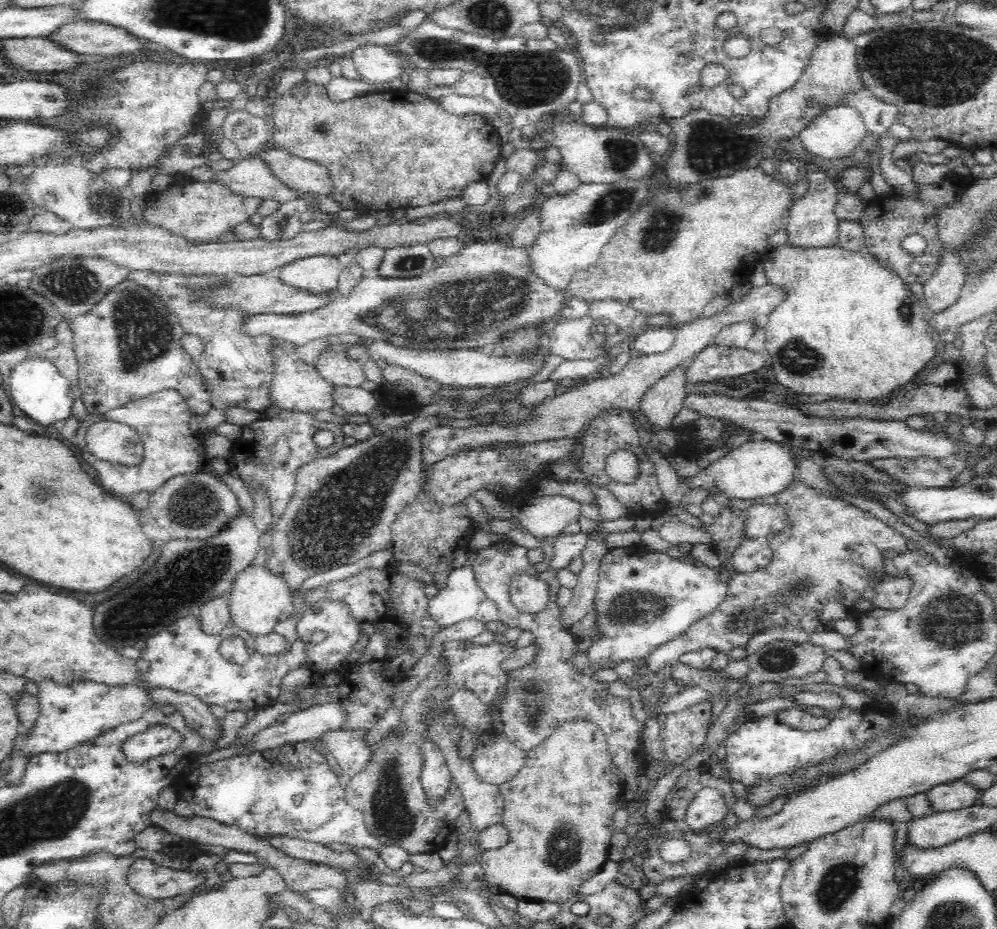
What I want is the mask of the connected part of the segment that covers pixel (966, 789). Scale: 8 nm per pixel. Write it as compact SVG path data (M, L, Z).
M958 778L932 787L926 792L935 811L966 808L980 801L981 790L974 784Z

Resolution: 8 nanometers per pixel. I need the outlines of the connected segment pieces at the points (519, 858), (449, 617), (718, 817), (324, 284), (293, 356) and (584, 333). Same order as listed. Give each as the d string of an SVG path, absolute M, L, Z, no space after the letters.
M574 717L560 724L555 732L548 736L547 740L544 740L543 744L527 752L525 765L518 771L518 774L515 774L510 782L499 787L504 807L502 823L509 828L510 840L502 848L483 849L478 857L478 863L484 868L484 880L490 885L496 886L503 893L532 901L562 903L566 902L570 896L580 892L582 884L589 878L596 876L600 872L602 864L609 859L609 846L615 832L615 814L622 809L624 804L621 800L621 782L617 774L618 769L612 762L606 736L598 723L588 718Z
M471 566L454 569L442 584L430 590L426 613L442 629L465 619L476 619L476 621L482 621L482 623L499 619L495 604L484 595L482 590L479 590Z
M703 788L688 807L687 823L690 831L706 836L725 821L726 815L727 804L722 795L712 788Z
M314 253L308 258L298 258L280 268L278 278L286 284L310 292L328 292L337 289L341 265L336 256Z
M270 336L270 344L266 351L272 363L272 382L266 396L267 407L278 407L290 411L303 411L314 413L320 410L330 410L333 406L330 390L333 386L326 382L312 365L302 362L296 345L285 338Z
M586 313L577 319L564 319L562 316L549 332L545 332L543 341L550 354L562 356L568 360L578 358L592 359L601 351L592 349L590 340L592 318Z

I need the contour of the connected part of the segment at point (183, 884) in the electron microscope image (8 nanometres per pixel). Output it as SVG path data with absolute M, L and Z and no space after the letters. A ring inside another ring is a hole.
M138 857L131 862L127 883L137 893L150 898L172 898L198 888L192 871L164 868L150 858Z

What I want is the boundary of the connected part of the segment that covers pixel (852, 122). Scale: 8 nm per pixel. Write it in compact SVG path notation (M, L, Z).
M838 102L816 114L800 131L799 138L810 153L827 161L851 156L865 136L866 130L866 124L860 111L845 102Z

